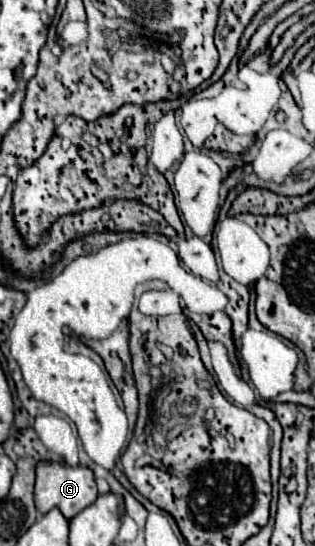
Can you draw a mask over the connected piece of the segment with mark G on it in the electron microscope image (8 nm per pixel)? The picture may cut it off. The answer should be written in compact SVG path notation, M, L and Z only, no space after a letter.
M38 464L36 468L36 490L34 490L34 502L36 502L36 510L40 514L50 512L52 508L58 508L62 512L62 516L66 520L74 518L80 510L88 508L90 504L94 504L94 500L98 498L98 490L96 490L96 480L92 470L76 466L76 468L68 468L64 464Z

